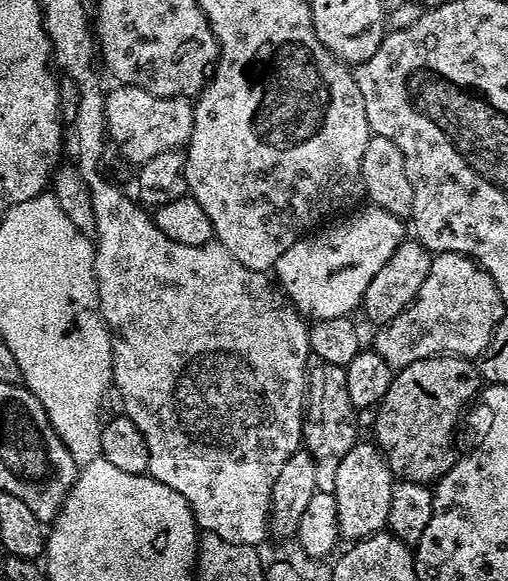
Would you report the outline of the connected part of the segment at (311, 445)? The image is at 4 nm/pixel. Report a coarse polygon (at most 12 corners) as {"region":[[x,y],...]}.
{"region":[[344,367],[308,371],[303,449],[321,494],[358,441]]}

